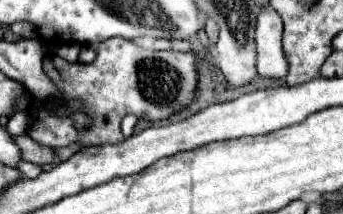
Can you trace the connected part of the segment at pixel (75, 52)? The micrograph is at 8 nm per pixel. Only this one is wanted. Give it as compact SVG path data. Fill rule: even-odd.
M65 44L65 46L59 46L55 48L55 54L65 58L67 62L77 62L77 56L79 56L79 44Z

